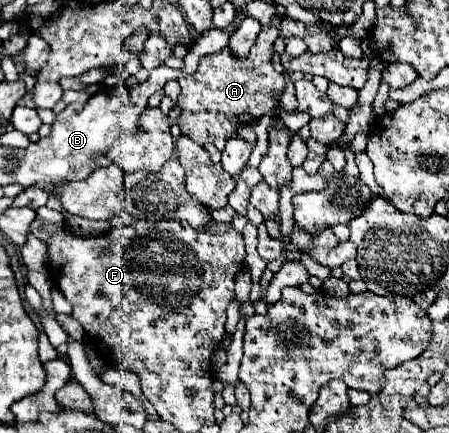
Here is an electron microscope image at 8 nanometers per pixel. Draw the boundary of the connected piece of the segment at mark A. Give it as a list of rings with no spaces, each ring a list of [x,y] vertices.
[[[262,28],[246,60],[236,58],[232,50],[226,46],[216,54],[204,56],[194,76],[178,80],[182,88],[178,96],[178,106],[182,108],[178,126],[182,134],[186,134],[190,140],[198,144],[210,142],[216,144],[218,150],[222,150],[226,140],[236,134],[236,128],[240,124],[248,124],[272,112],[272,104],[280,100],[286,88],[286,78],[272,68],[272,44],[278,36],[278,28]]]

